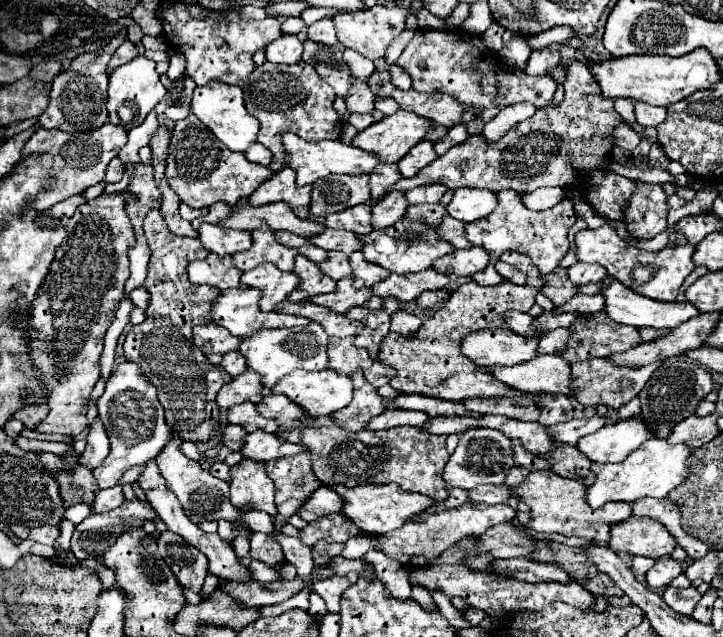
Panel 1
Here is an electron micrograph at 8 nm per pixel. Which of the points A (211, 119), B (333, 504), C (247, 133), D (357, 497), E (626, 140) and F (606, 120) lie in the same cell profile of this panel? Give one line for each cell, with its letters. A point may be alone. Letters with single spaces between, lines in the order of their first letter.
A C
B
D
E
F

